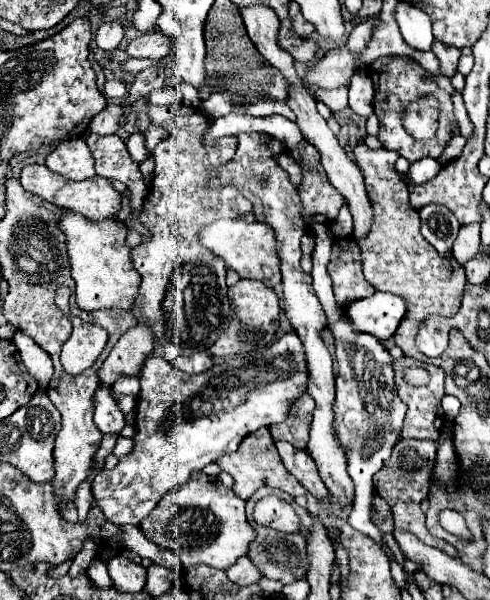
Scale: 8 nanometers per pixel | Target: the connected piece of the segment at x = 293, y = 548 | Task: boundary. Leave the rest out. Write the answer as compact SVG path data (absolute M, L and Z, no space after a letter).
M291 496L285 502L293 502L297 516L301 518L301 532L287 534L285 538L257 538L253 540L247 556L265 578L291 584L299 578L305 578L307 558L305 558L305 530L311 526L311 516L305 508L297 506Z

